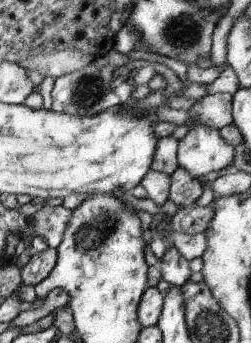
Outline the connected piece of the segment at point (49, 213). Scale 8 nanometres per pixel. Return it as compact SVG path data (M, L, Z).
M59 205L56 207L46 206L39 210L33 224L37 232L34 236L45 237L49 248L56 249L63 240L66 226L72 217L72 210Z

